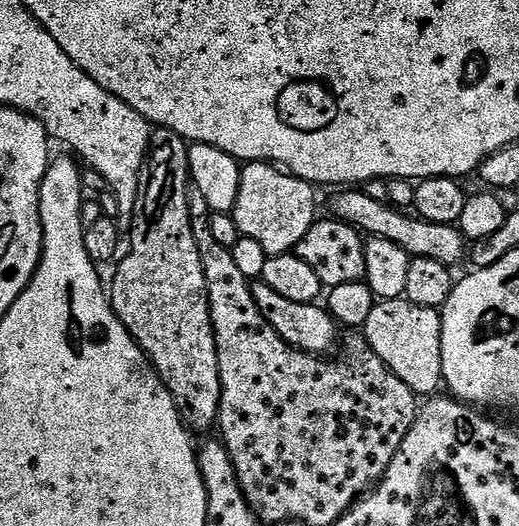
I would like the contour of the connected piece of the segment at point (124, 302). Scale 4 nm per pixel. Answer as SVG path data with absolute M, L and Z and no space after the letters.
M156 129L151 136L151 145L147 148L147 159L143 161L143 169L139 171L139 191L137 192L137 204L135 205L135 215L129 233L132 242L132 252L125 260L121 260L115 267L115 279L109 282L109 297L111 306L115 314L125 324L125 328L135 337L135 342L145 351L151 360L151 365L155 367L159 378L167 386L167 391L173 396L175 407L179 409L179 416L192 431L207 430L216 425L219 420L219 405L221 404L221 376L219 375L219 361L217 360L217 344L215 343L215 333L211 323L211 309L207 303L207 285L205 284L205 272L201 264L201 256L197 244L193 240L193 228L191 227L191 217L189 216L189 200L187 191L189 189L189 175L187 173L187 152L188 143L183 141L177 132Z

